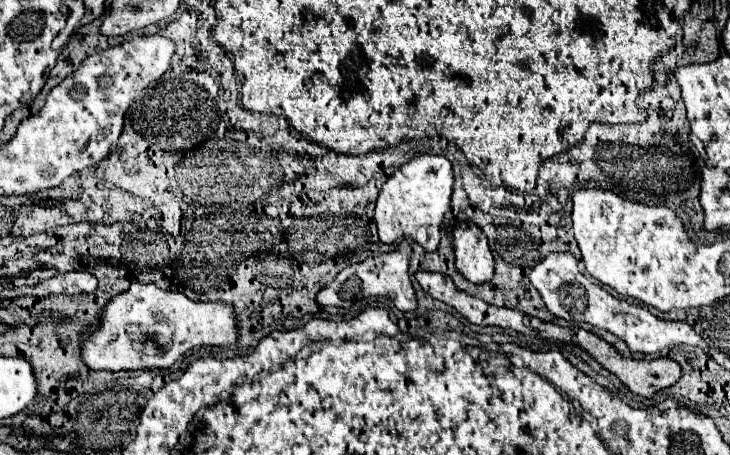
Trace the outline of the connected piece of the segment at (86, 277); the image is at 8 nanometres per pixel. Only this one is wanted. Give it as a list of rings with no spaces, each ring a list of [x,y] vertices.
[[[68,272],[62,274],[62,290],[66,294],[80,294],[80,292],[94,292],[98,280],[90,272]]]

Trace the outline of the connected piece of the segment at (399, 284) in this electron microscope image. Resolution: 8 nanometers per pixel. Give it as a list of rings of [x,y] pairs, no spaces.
[[[400,242],[392,252],[380,254],[374,258],[368,258],[364,262],[352,264],[344,268],[330,284],[326,284],[318,294],[316,294],[316,304],[320,306],[338,306],[338,308],[350,308],[350,300],[358,298],[368,298],[368,296],[384,296],[394,302],[394,306],[402,312],[412,312],[416,310],[416,294],[410,282],[408,274],[408,262],[410,262],[412,248],[408,242]]]

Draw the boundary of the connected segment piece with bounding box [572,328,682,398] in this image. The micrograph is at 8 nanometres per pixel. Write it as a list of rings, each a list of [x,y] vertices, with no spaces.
[[[572,328],[572,344],[586,350],[602,368],[606,368],[608,372],[612,372],[614,376],[620,378],[620,382],[638,396],[650,398],[654,392],[672,386],[678,378],[680,378],[680,366],[674,360],[668,358],[656,358],[656,360],[634,360],[634,358],[624,358],[622,354],[618,354],[618,350],[614,350],[610,344],[606,344],[604,340],[600,340],[596,334],[584,330],[584,328]]]

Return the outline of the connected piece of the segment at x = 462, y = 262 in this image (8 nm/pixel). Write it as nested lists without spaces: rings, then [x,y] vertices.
[[[460,222],[452,230],[456,270],[470,282],[488,282],[494,276],[494,258],[484,232],[472,222]]]

